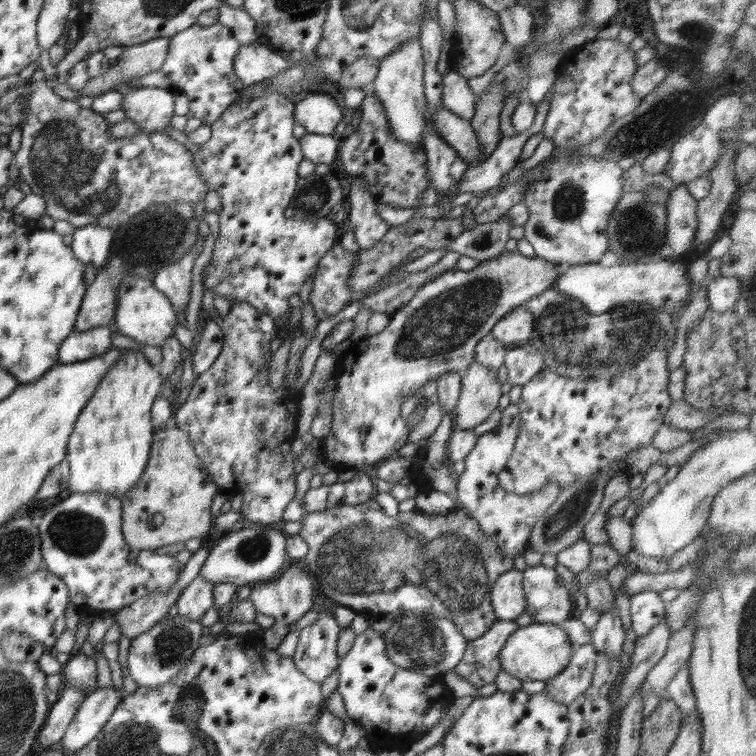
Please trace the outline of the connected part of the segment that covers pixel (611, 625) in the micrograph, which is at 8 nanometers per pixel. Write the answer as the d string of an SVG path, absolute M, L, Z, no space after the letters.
M617 610L601 614L598 624L591 631L592 646L599 654L620 656L624 644L624 629Z

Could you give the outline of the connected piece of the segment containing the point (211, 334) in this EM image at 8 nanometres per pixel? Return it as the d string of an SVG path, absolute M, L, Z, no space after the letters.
M212 318L206 320L202 336L196 343L196 349L192 352L193 372L196 376L200 376L212 366L222 352L222 346L224 346L222 328Z

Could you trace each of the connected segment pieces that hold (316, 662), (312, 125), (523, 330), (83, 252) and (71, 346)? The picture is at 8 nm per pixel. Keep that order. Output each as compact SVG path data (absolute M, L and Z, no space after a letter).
M322 609L314 623L300 630L296 651L291 658L294 666L310 680L322 684L339 666L337 642L340 625L330 609Z
M325 91L311 93L294 103L294 120L308 133L332 135L342 120L342 109Z
M521 305L506 314L500 322L496 322L489 333L504 344L524 342L534 334L534 324L533 314Z
M92 224L74 230L71 249L84 265L94 265L96 274L108 263L108 253L114 234L111 228Z
M97 326L85 331L72 331L60 345L59 364L72 364L103 355L113 348L110 340L113 328Z

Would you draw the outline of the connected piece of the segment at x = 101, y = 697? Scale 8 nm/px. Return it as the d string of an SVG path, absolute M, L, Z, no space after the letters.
M114 684L106 688L97 688L84 699L83 704L78 708L72 722L68 725L67 731L58 743L59 748L68 755L73 755L85 746L103 729L103 726L112 717L114 710L119 707L120 691L115 689Z

